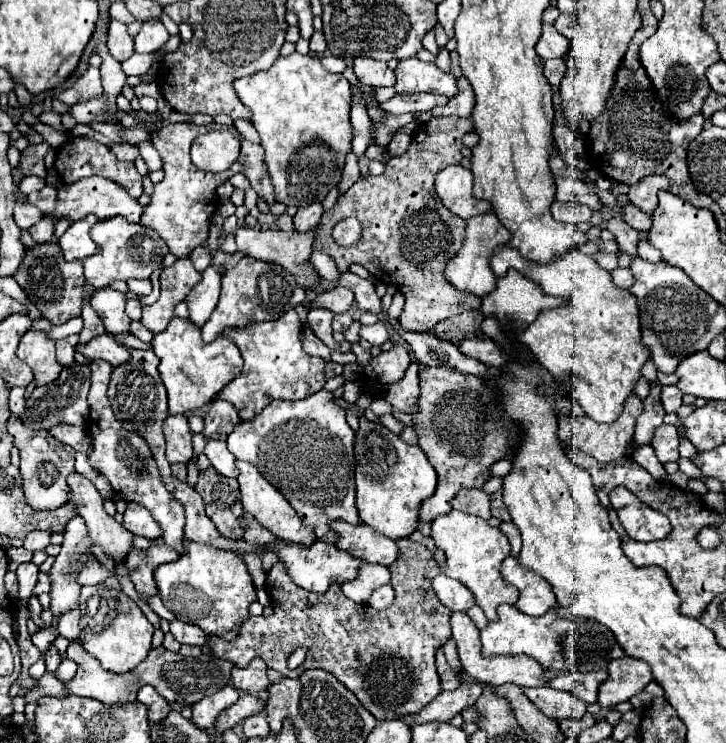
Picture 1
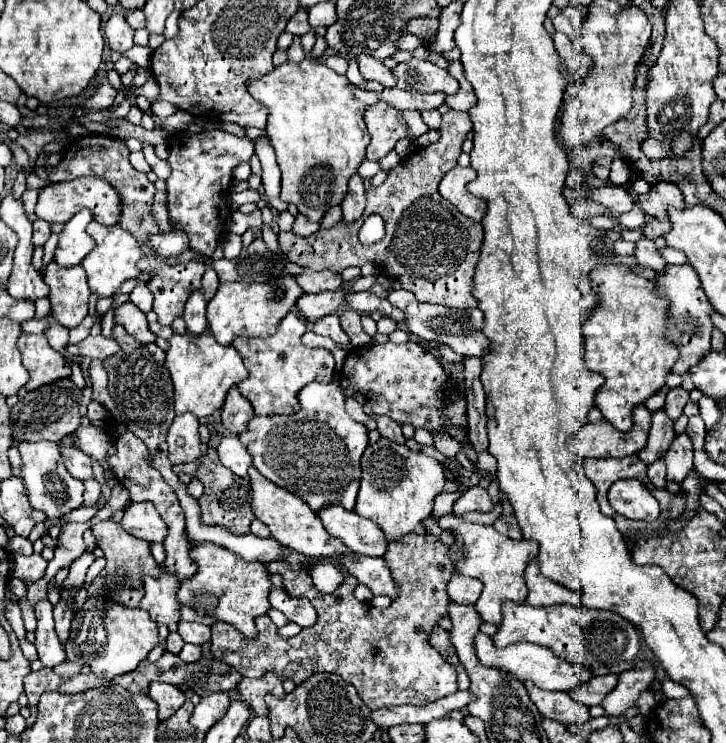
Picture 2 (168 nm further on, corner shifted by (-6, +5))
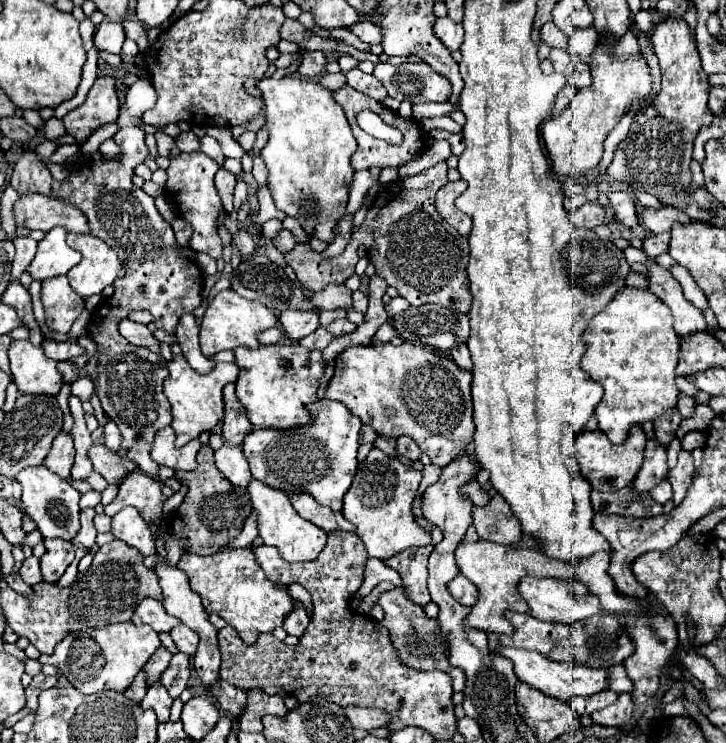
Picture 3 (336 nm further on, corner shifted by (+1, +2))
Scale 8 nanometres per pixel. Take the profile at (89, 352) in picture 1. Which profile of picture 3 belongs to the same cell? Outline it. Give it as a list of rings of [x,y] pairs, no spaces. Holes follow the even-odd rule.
[[[43,342],[43,350],[49,358],[61,362],[61,360],[73,360],[81,354],[85,354],[85,348],[81,348],[77,342]]]

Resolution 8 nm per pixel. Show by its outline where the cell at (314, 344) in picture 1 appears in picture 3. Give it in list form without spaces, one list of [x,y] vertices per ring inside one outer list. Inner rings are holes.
[[[273,326],[265,330],[265,334],[261,334],[261,344],[277,344],[279,340],[287,340],[285,332],[279,326]]]

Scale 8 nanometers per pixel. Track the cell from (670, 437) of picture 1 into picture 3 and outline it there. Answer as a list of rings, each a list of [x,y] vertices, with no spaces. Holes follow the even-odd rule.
[[[681,450],[677,466],[673,470],[669,470],[669,474],[667,474],[667,480],[673,486],[673,502],[675,504],[681,504],[681,500],[685,498],[685,492],[693,478],[693,470],[695,470],[695,466],[693,466],[691,452]]]

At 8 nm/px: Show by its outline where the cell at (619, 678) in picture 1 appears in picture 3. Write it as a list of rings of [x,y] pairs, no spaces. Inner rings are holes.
[[[629,692],[619,694],[617,700],[607,706],[605,710],[597,710],[591,714],[595,724],[603,724],[603,726],[625,726],[631,720],[633,714],[633,698]]]

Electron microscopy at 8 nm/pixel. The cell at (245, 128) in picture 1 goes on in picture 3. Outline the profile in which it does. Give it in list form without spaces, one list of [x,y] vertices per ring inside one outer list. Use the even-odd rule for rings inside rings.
[[[257,186],[257,200],[259,200],[259,208],[261,208],[259,210],[259,224],[267,222],[269,218],[279,218],[279,210],[277,210],[267,186]],[[275,210],[277,210],[277,214],[275,214]]]

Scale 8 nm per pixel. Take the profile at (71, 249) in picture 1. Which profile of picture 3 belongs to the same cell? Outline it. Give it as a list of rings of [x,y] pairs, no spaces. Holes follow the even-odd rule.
[[[57,226],[49,230],[45,238],[39,242],[37,254],[27,268],[27,272],[31,272],[35,280],[45,280],[45,278],[67,274],[73,266],[81,262],[81,254],[67,244],[65,240],[67,234],[69,234],[67,228]]]

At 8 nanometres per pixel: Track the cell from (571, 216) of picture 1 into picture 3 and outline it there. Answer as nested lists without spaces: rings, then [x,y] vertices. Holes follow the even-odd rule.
[[[587,202],[575,212],[571,212],[571,222],[575,228],[595,228],[603,224],[605,220],[605,208],[597,202]]]

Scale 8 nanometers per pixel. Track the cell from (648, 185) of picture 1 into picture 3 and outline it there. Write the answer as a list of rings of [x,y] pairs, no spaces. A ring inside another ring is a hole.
[[[661,206],[661,208],[643,208],[643,214],[641,214],[641,222],[647,230],[659,234],[659,232],[669,232],[671,230],[671,224],[673,222],[681,222],[681,224],[687,224],[689,218],[677,210],[675,206]]]

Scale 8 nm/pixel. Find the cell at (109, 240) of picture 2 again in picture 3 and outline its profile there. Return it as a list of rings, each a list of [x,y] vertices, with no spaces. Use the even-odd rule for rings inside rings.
[[[69,234],[69,244],[83,254],[83,260],[67,274],[71,288],[79,296],[89,298],[93,294],[101,294],[103,288],[123,276],[125,268],[117,258],[117,252],[101,238],[93,234]]]

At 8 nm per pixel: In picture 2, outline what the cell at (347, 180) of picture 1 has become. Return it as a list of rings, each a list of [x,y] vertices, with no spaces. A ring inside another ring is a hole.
[[[354,175],[350,179],[350,185],[348,185],[348,195],[342,203],[342,221],[344,223],[354,223],[356,219],[360,219],[362,211],[364,211],[364,205],[366,205],[364,183],[362,183],[360,175]]]

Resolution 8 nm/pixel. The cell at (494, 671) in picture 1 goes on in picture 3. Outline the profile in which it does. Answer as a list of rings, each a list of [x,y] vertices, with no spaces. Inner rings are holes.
[[[499,646],[499,648],[495,648],[495,654],[513,662],[515,674],[523,684],[529,684],[529,686],[541,690],[543,694],[553,696],[553,698],[561,698],[565,702],[569,702],[569,698],[591,696],[591,694],[607,688],[607,684],[605,684],[607,682],[607,670],[603,670],[603,668],[589,668],[589,666],[583,666],[579,662],[573,662],[573,664],[555,662],[555,660],[543,656],[541,652],[533,652],[533,650],[525,650],[525,648],[513,648],[513,646]]]

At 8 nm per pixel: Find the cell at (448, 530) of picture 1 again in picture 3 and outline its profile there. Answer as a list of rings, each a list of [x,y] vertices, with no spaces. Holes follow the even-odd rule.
[[[477,540],[477,542],[461,542],[459,548],[455,550],[455,560],[465,574],[477,588],[479,588],[479,600],[471,608],[471,614],[465,618],[465,622],[471,628],[481,628],[487,634],[489,632],[499,632],[499,634],[511,634],[513,626],[511,622],[503,616],[505,610],[511,612],[527,612],[527,602],[517,592],[517,584],[523,576],[553,577],[553,578],[573,578],[573,562],[557,562],[543,558],[539,550],[535,548],[515,548],[515,546],[505,546],[505,544],[495,544],[491,540]]]

